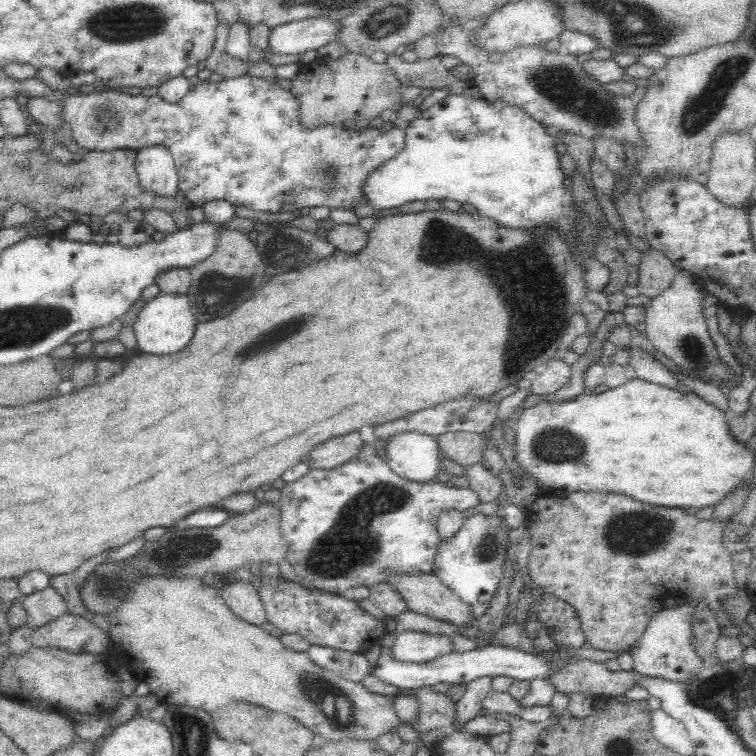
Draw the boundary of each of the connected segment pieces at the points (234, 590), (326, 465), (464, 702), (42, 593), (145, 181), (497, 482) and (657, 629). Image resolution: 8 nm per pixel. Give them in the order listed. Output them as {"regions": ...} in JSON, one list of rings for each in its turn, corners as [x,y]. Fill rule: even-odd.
{"regions":[[[[233,579],[232,582],[226,582],[219,593],[225,600],[226,606],[242,620],[258,625],[267,621],[261,596],[252,583]]],[[[350,432],[346,436],[330,438],[322,444],[318,444],[312,452],[307,463],[312,468],[330,469],[336,468],[358,456],[366,442],[362,440],[360,432]]],[[[484,677],[470,682],[462,698],[455,702],[455,722],[450,733],[466,731],[466,724],[484,713],[482,698],[491,692],[492,677]]],[[[50,585],[20,599],[26,611],[26,624],[32,629],[68,613],[67,602]]],[[[162,145],[137,151],[140,187],[166,198],[176,198],[180,192],[179,171],[171,152]]],[[[483,459],[470,464],[467,467],[466,475],[469,487],[479,494],[482,503],[498,500],[502,496],[505,486],[500,478],[500,473],[496,474],[491,468],[488,468],[483,463]]],[[[694,602],[674,608],[656,609],[642,636],[628,649],[634,660],[634,671],[646,677],[684,681],[691,673],[697,676],[704,670],[703,661],[691,648],[690,618],[693,609]]]]}

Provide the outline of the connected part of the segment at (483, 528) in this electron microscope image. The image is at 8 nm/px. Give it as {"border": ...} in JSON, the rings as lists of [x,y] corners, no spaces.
{"border":[[[475,510],[472,516],[464,518],[462,526],[454,536],[446,540],[440,538],[432,574],[451,588],[466,604],[474,606],[489,603],[495,596],[505,571],[510,546],[508,533],[511,530],[502,511],[494,516],[484,516]]]}

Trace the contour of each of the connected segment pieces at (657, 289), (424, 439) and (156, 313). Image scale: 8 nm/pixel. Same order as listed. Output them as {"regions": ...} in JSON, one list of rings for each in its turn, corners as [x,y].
{"regions":[[[[654,249],[641,252],[639,265],[639,294],[654,298],[666,290],[674,278],[675,264],[663,252]]],[[[404,430],[404,432],[394,432],[379,444],[386,449],[386,455],[383,457],[389,467],[398,476],[404,476],[408,480],[416,482],[430,482],[440,471],[439,466],[439,447],[435,436],[415,430]]],[[[161,292],[153,300],[146,302],[132,326],[137,338],[136,346],[142,353],[154,355],[178,352],[178,350],[186,348],[186,345],[192,340],[197,323],[187,295]]]]}

